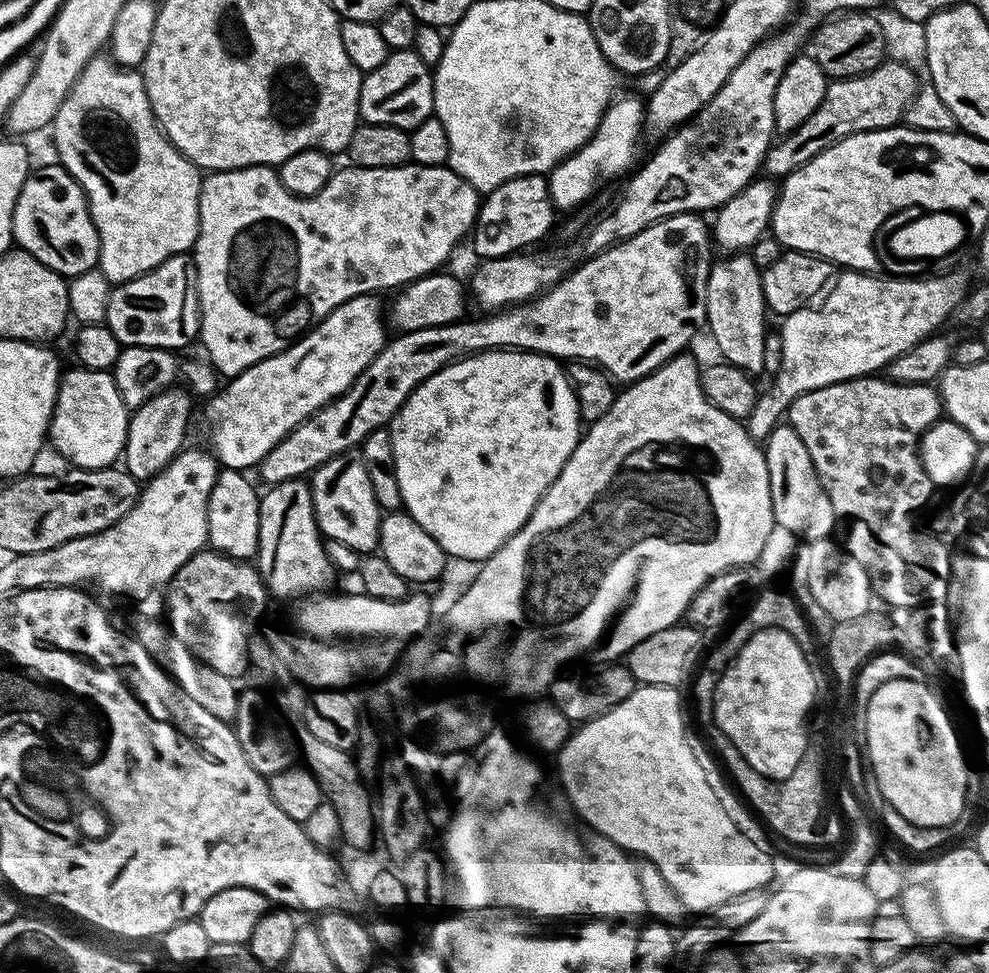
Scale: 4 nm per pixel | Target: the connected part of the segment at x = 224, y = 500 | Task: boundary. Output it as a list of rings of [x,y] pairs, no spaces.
[[[221,469],[207,499],[206,512],[209,547],[241,562],[255,557],[260,525],[260,496],[245,476],[239,469]]]

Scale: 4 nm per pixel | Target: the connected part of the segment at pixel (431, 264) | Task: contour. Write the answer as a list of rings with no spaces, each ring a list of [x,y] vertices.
[[[411,162],[401,168],[357,168],[347,166],[333,171],[328,185],[316,196],[295,196],[282,186],[279,171],[267,164],[235,168],[229,172],[208,172],[200,181],[200,201],[198,214],[200,225],[194,251],[191,253],[196,265],[196,297],[200,303],[200,335],[199,343],[204,343],[208,351],[207,363],[221,377],[231,378],[242,374],[250,366],[262,362],[271,356],[277,356],[283,348],[294,340],[299,340],[309,328],[320,323],[329,316],[342,302],[355,296],[383,293],[383,288],[399,289],[401,286],[423,276],[431,276],[433,272],[443,269],[444,263],[452,256],[452,251],[460,244],[460,239],[473,231],[476,215],[480,212],[481,193],[476,192],[458,173],[447,166],[422,166]]]

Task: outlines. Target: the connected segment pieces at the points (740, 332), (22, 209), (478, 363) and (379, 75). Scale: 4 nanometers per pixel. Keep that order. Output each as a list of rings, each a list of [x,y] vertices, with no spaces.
[[[733,253],[720,258],[709,267],[706,288],[706,314],[707,331],[710,330],[714,342],[727,363],[742,369],[751,376],[761,375],[764,371],[764,346],[767,333],[764,330],[764,316],[766,317],[766,305],[761,290],[761,269],[747,253]]]
[[[58,162],[51,163],[29,171],[14,206],[12,239],[50,270],[71,278],[99,265],[100,239],[82,186]]]
[[[493,350],[490,352],[477,352],[471,356],[465,356],[462,360],[456,360],[453,364],[448,364],[442,370],[438,370],[430,378],[426,378],[415,388],[410,395],[404,399],[404,405],[396,411],[390,425],[392,433],[392,453],[394,454],[393,468],[396,470],[398,478],[398,490],[400,491],[400,503],[403,511],[414,518],[414,522],[418,522],[418,526],[422,526],[422,530],[426,530],[426,534],[430,534],[430,538],[434,538],[434,542],[438,542],[438,546],[442,546],[445,557],[452,558],[457,556],[460,560],[476,560],[475,562],[483,562],[492,556],[502,545],[517,532],[524,523],[530,518],[530,514],[538,506],[538,502],[546,494],[546,490],[554,482],[554,478],[558,478],[558,474],[562,470],[562,466],[566,466],[566,462],[570,458],[570,454],[576,448],[582,435],[582,421],[580,411],[576,405],[576,395],[572,392],[572,381],[569,380],[567,371],[562,367],[561,361],[555,356],[543,356],[540,352],[521,352],[519,350]]]
[[[414,50],[389,51],[378,70],[367,73],[360,81],[360,120],[378,126],[398,126],[405,130],[418,127],[434,112],[433,69]]]

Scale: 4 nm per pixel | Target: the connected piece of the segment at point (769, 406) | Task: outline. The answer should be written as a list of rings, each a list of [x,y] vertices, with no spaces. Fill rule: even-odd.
[[[841,271],[819,303],[783,317],[784,325],[778,329],[782,342],[781,366],[771,377],[772,385],[757,395],[754,410],[746,418],[751,440],[767,441],[772,429],[802,392],[887,369],[898,354],[906,354],[906,350],[935,333],[939,329],[936,327],[947,321],[950,312],[970,291],[970,283],[960,272],[932,276],[929,280],[899,280],[896,276],[880,275]]]

